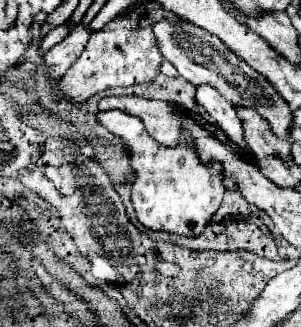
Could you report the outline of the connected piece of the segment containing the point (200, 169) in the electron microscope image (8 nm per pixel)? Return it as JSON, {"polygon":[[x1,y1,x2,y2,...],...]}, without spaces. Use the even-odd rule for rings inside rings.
{"polygon":[[121,110,99,112,97,120,113,134,121,136,131,148,131,166,135,170,131,200,137,220,149,230,165,230,171,234,195,236,203,230,209,218,217,212,223,198,223,176,221,164,203,164,197,154,189,148,189,136,185,134,181,146,169,148,155,142,137,116]]}

